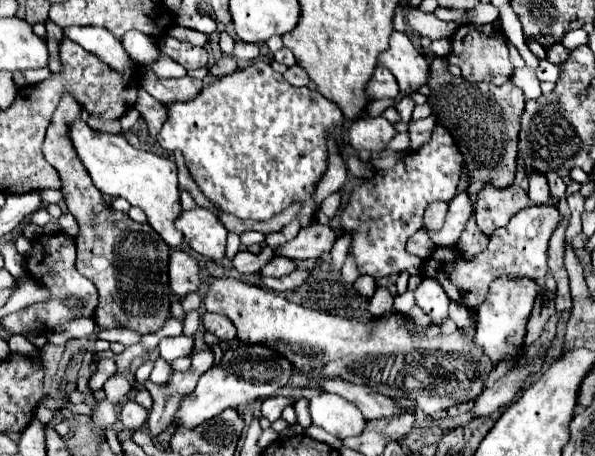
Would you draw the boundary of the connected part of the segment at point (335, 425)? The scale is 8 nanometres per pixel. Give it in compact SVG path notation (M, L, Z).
M320 392L308 400L308 408L310 408L312 424L320 426L328 434L338 436L340 440L360 434L362 426L366 424L362 412L354 404L342 400L336 394Z

